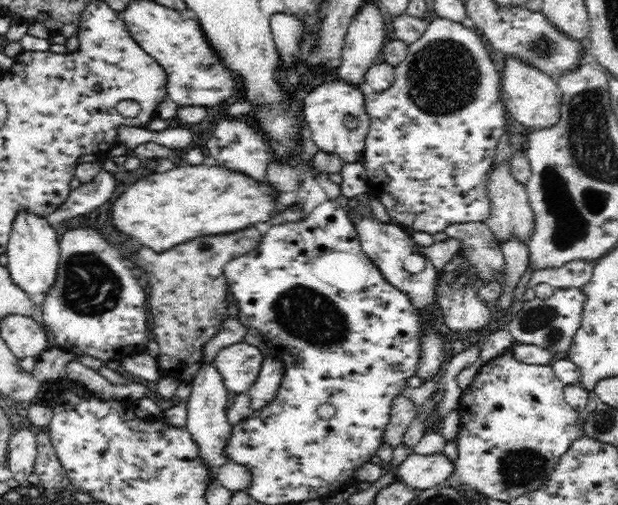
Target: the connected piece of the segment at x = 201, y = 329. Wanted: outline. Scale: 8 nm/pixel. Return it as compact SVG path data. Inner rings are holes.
M252 227L232 235L192 239L164 253L140 247L132 255L132 261L148 277L147 306L152 318L151 337L160 347L160 355L156 359L162 376L174 377L179 383L191 383L204 363L204 345L218 334L222 323L229 317L231 296L223 274L224 265L254 249L260 239L262 235Z

